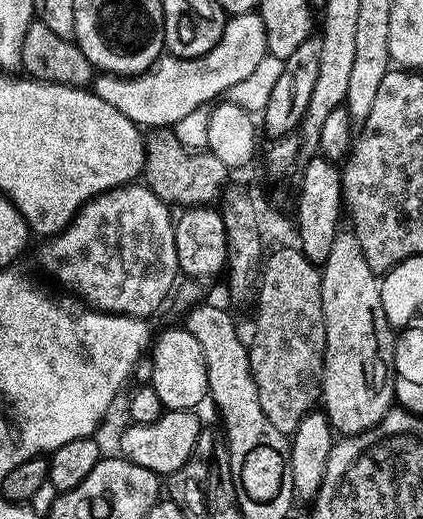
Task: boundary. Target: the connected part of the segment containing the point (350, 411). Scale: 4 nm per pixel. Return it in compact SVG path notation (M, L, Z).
M339 231L336 235L336 243L332 243L332 252L328 254L328 259L323 261L320 266L322 274L322 282L320 283L320 299L324 307L324 319L326 320L326 366L322 372L322 395L321 404L324 406L324 412L330 419L330 424L339 434L357 435L366 432L368 429L374 428L375 424L382 420L383 413L386 412L392 401L392 389L386 384L392 381L392 365L390 369L390 360L394 357L394 337L395 330L391 329L388 323L388 315L384 315L384 303L382 302L382 287L380 284L379 274L372 271L372 267L368 267L368 259L364 259L364 251L354 240L349 232Z

